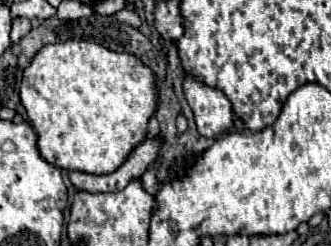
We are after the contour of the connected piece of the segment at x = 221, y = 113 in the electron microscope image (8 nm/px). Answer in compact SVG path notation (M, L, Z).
M186 74L182 82L184 96L194 112L202 136L218 136L232 126L232 104L224 92L206 86L196 76Z

